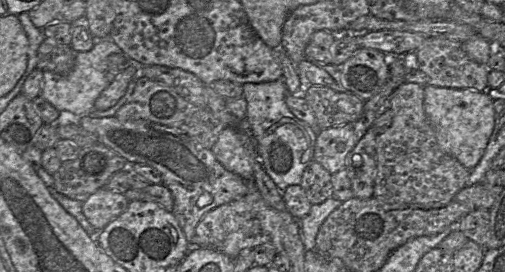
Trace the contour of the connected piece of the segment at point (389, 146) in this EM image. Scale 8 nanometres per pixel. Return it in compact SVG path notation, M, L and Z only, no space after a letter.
M404 82L392 93L393 120L376 139L376 177L373 197L394 209L440 207L466 186L470 170L438 146L424 111L424 87Z

